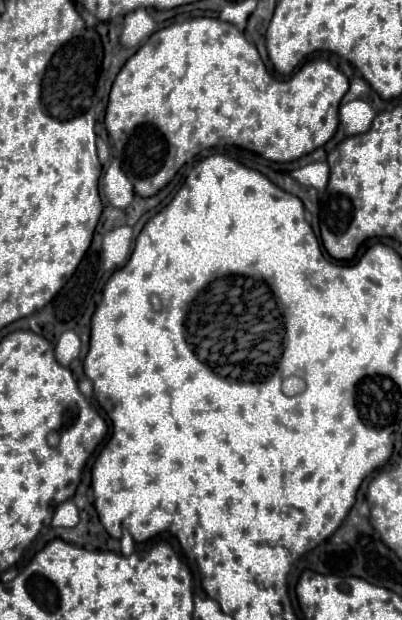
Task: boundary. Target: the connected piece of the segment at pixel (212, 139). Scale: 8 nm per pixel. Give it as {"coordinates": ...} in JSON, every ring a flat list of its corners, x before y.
{"coordinates":[[198,17,198,19,192,19,192,21,184,21,184,23,176,23,176,25,170,25,170,27,164,27,160,31,156,31,128,61,126,65,122,67,122,71,118,73,114,85,112,85,112,91,110,91,110,99,108,99,108,109,106,109,106,129,108,129,108,135,110,135,110,141,114,145,114,155,122,159,124,163,124,169,126,169,126,177,132,181,134,185,134,191,136,195,140,197,152,197,156,195,162,187,166,187,170,183,170,179,178,173,178,169,182,165,186,165,188,161,192,161,198,153,202,153,204,149,210,149,210,147,216,147,216,145,236,145,236,147,242,147,242,149,248,149,248,151,256,151,258,155,262,155,264,159,270,159,270,161,280,161,280,163,288,163,288,161,296,161,300,159,302,155,308,155,312,153,314,149,326,145,336,129,338,129,338,107,340,107,340,101,342,97,346,95,348,91,348,79,342,71,338,71,336,67,332,67,328,61,322,61,322,59,314,59,306,65,300,67,298,73,294,73,290,79,286,81,276,81,264,67,256,47,252,43,246,41,246,37,232,25,232,23,224,23,220,19,212,19,212,17]]}

